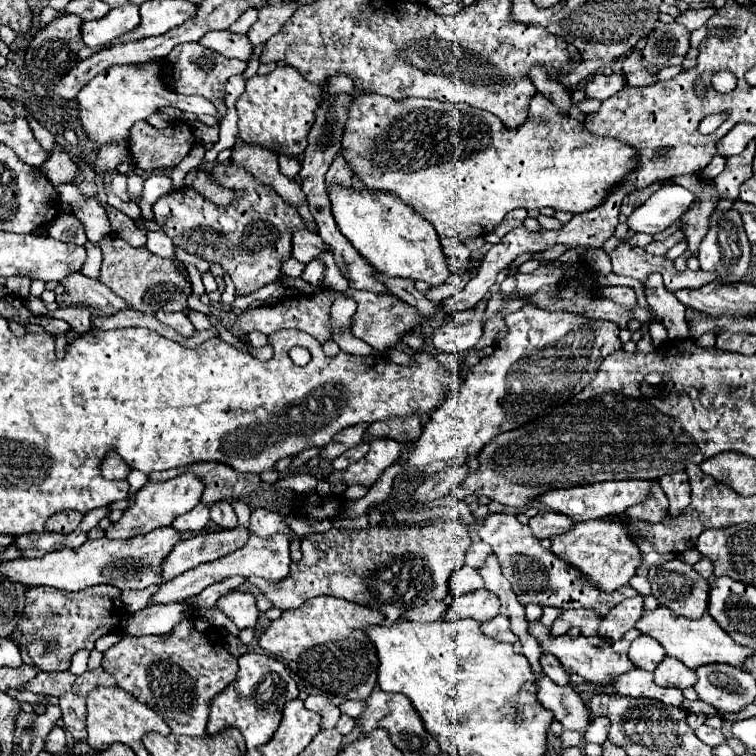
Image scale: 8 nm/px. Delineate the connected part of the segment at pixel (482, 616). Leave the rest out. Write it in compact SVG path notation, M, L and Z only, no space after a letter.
M479 589L477 593L465 593L463 597L455 597L445 617L449 621L473 617L479 623L485 623L493 619L497 613L499 613L499 597L487 589Z

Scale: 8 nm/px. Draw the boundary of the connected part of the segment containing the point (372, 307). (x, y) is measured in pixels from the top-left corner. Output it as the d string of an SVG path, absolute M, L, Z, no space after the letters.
M347 289L345 295L353 297L357 301L357 311L351 321L351 335L355 335L357 339L369 343L371 347L375 347L383 353L389 347L393 347L405 335L405 331L411 331L413 327L419 325L419 313L395 295L377 295L377 293L355 291L355 289Z

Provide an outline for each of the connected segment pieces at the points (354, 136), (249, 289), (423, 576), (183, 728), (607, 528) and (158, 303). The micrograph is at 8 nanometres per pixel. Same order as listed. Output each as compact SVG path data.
M541 93L532 98L529 117L519 129L507 129L495 115L463 103L443 103L437 99L393 101L383 95L357 95L347 113L339 155L343 153L365 189L387 191L399 197L435 225L439 237L453 237L457 241L491 233L517 207L553 207L571 213L593 209L603 203L611 185L623 181L637 161L631 145L587 133L583 123L559 113Z
M217 163L213 171L221 185L237 189L239 197L235 205L219 209L197 191L181 187L155 201L153 221L161 225L161 231L175 247L209 263L219 263L231 277L237 295L249 295L279 279L283 261L291 257L291 237L295 231L303 229L305 223L301 215L269 185L259 183L243 169L231 163Z
M439 521L435 525L417 527L417 525L377 525L377 527L365 527L361 531L339 531L329 529L325 533L311 533L301 539L301 561L291 565L291 571L285 579L271 583L261 581L259 577L249 577L247 583L255 585L275 607L281 611L297 609L307 599L317 595L333 595L339 599L347 599L359 605L373 607L385 615L389 623L403 617L413 605L423 605L427 599L445 599L449 593L449 577L455 569L463 565L465 551L471 545L469 531L461 521Z
M197 617L183 619L169 637L147 635L147 637L131 637L125 635L119 643L103 653L103 669L117 679L117 685L129 693L133 693L141 703L149 705L155 713L159 713L173 733L177 735L205 735L205 725L209 717L209 701L221 689L225 689L237 675L237 659L231 657L221 643L211 643L207 637L205 623L199 627Z
M603 519L603 521L583 521L573 525L567 533L551 539L551 551L585 573L599 589L615 591L623 585L629 585L629 579L635 575L641 565L641 551L635 547L635 541L627 537L627 525L619 519Z
M107 235L101 243L103 251L103 265L99 271L99 281L105 283L115 295L119 295L131 309L137 309L141 313L155 315L161 311L183 311L187 305L187 299L191 295L191 285L183 281L183 277L177 273L173 261L161 259L153 253L149 253L145 247L129 247L119 237Z

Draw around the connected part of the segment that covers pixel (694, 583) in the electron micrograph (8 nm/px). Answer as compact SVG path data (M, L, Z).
M671 559L651 567L647 579L651 583L651 595L675 615L699 619L707 611L709 581L699 577L691 565Z

